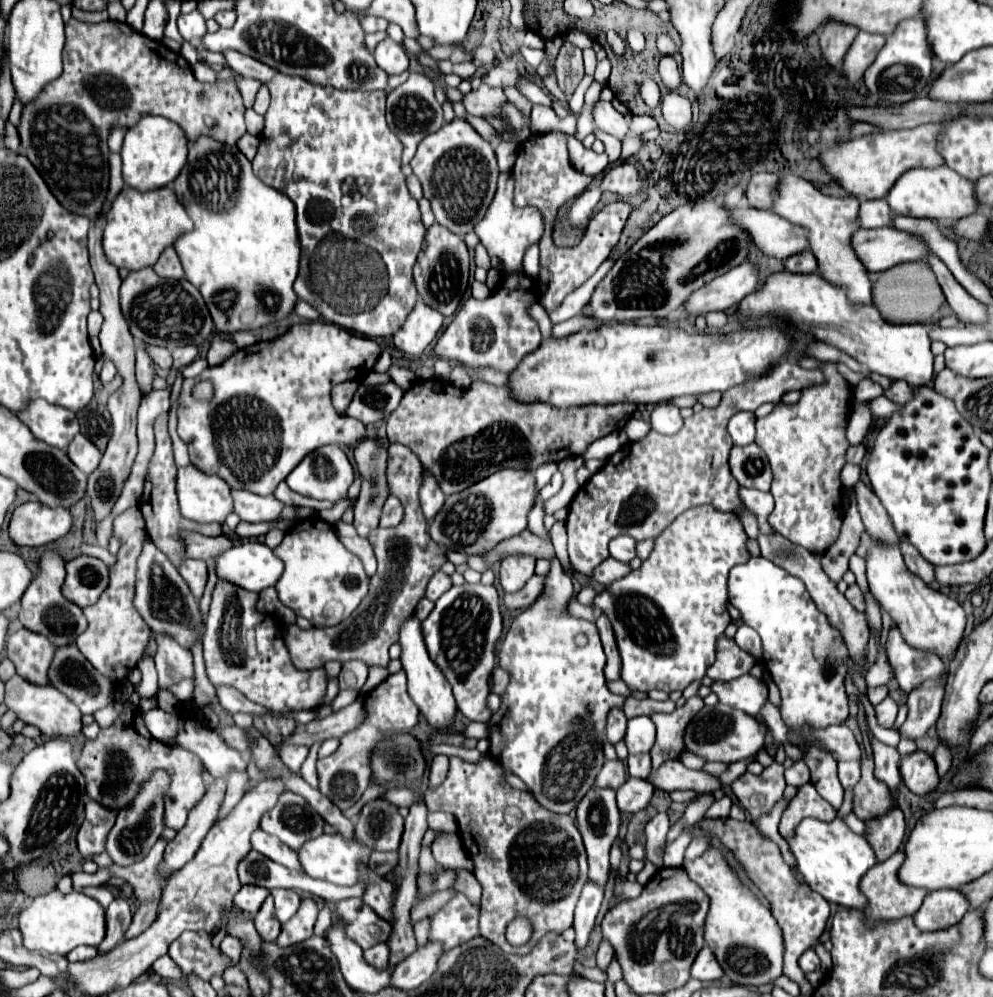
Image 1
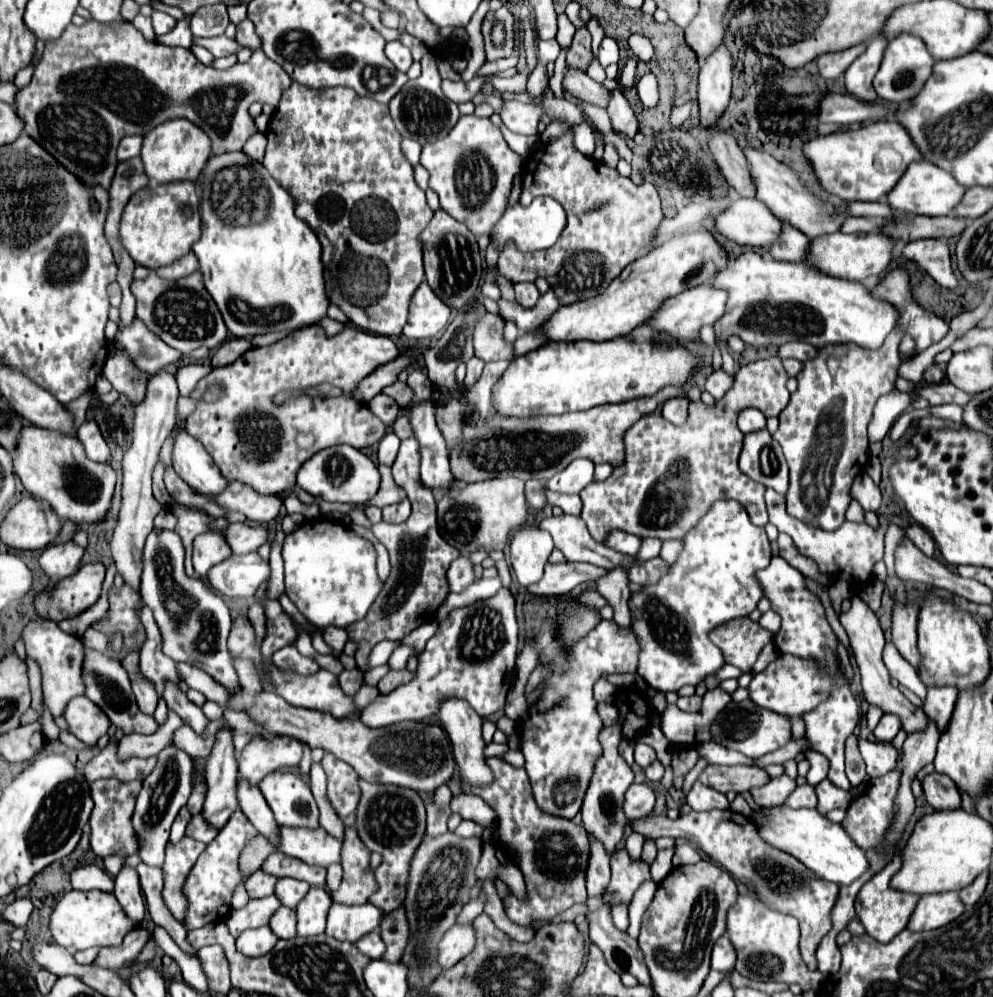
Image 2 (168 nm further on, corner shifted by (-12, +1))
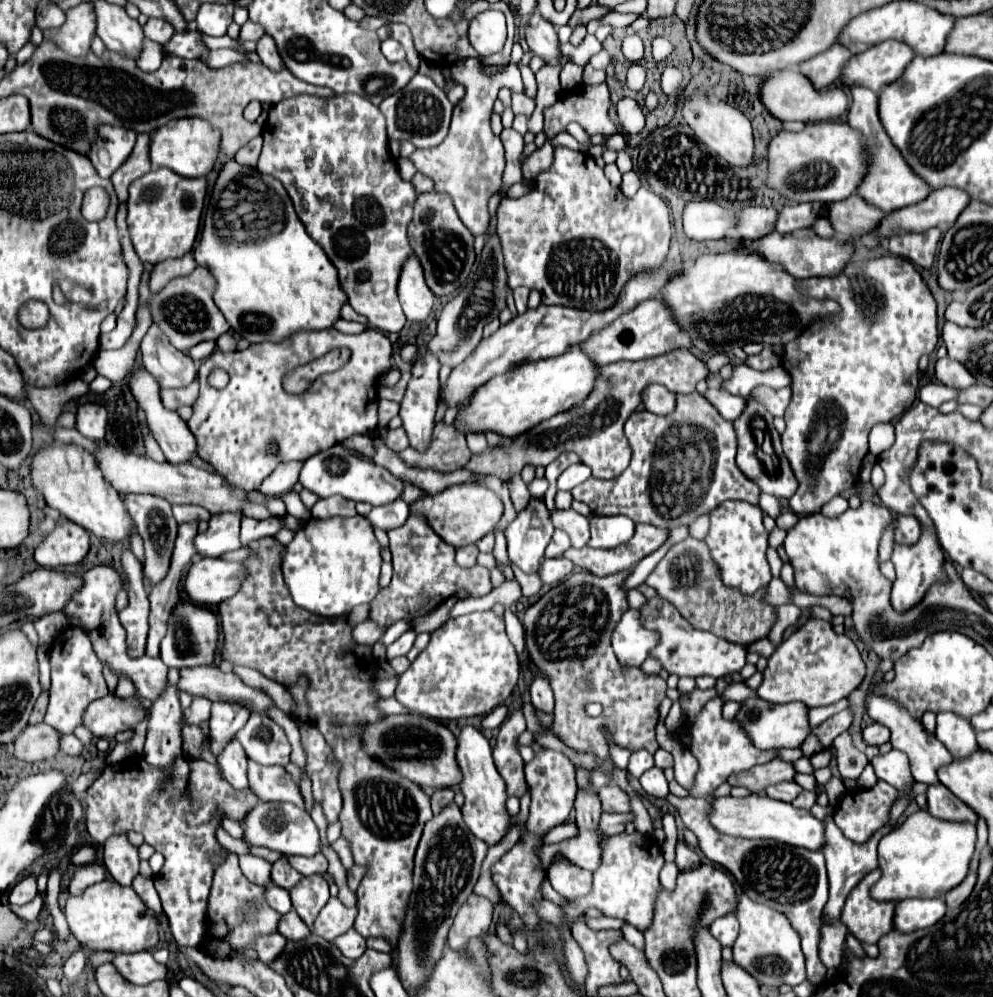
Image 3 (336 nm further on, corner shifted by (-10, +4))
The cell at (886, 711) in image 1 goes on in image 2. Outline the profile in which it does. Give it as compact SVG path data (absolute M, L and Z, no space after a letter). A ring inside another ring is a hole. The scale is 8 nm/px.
M885 713L873 733L875 733L875 737L877 737L879 741L887 741L887 743L889 743L889 741L893 741L893 737L897 735L899 729L901 729L899 715L895 715L895 713Z

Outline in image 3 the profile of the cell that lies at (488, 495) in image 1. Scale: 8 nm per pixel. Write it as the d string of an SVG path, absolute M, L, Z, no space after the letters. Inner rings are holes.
M461 484L461 486L451 486L435 496L425 494L423 498L419 498L409 506L409 512L425 516L427 524L437 532L439 538L459 548L459 546L475 544L479 538L491 532L503 514L503 504L493 490L481 484Z

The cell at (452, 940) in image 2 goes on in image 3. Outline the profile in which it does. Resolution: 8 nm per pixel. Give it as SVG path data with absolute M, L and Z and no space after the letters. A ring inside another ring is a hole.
M471 894L459 908L455 922L449 930L449 946L461 948L469 938L487 934L493 918L493 902L485 896Z

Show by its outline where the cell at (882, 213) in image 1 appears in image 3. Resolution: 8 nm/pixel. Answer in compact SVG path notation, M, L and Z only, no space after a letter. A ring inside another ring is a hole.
M819 216L819 220L815 220L811 224L811 230L821 238L831 238L831 234L833 234L833 228L831 228L829 220L825 220L825 216Z

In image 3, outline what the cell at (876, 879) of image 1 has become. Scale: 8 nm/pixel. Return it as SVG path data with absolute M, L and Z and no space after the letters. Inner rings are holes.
M869 872L853 892L849 892L841 910L841 922L863 944L877 944L881 936L893 930L893 902L877 902L869 896L869 888L879 880L881 872Z

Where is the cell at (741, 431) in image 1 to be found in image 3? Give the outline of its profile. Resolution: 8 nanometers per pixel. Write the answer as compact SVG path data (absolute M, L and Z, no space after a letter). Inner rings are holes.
M707 388L703 394L725 420L735 420L741 414L741 408L745 408L745 400L741 396L733 396L723 388Z

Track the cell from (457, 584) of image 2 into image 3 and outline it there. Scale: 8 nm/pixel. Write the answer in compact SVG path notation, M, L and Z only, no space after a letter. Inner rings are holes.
M469 544L469 546L461 546L457 548L457 564L463 566L463 568L469 568L469 566L475 566L475 560L477 560L477 546L475 544Z

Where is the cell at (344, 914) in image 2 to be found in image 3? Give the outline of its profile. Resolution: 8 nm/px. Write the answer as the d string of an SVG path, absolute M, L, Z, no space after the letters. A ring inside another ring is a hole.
M329 898L313 922L313 932L325 940L335 940L353 928L353 920L357 916L355 912L357 908L347 908L339 898Z

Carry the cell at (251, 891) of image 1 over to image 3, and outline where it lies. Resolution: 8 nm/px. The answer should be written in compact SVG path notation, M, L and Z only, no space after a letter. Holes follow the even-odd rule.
M247 854L247 856L239 856L239 864L241 864L241 870L249 882L253 882L253 884L267 884L269 882L271 864L267 860Z

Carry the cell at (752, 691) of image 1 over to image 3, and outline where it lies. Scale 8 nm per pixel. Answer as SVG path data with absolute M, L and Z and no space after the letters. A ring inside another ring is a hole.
M811 618L791 638L781 642L769 658L769 666L763 674L763 682L757 688L759 698L773 704L799 700L809 708L815 708L847 698L863 682L865 662L849 636L835 634L827 620Z

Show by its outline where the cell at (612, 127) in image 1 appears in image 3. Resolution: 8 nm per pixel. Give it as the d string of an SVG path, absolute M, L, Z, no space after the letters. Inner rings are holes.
M541 20L537 26L525 26L525 40L529 44L529 48L545 58L551 66L557 66L561 60L561 54L557 50L559 40L557 40L557 32L553 28L551 22Z

